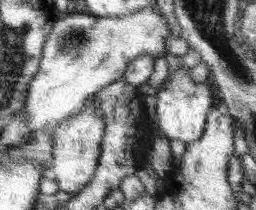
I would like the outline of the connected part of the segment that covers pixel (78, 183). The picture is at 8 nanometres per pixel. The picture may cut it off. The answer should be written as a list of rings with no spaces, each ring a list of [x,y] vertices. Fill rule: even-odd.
[[[91,98],[87,105],[78,113],[67,118],[56,127],[53,135],[52,165],[50,169],[56,177],[58,189],[66,193],[79,192],[93,179],[98,167],[102,141],[104,138],[104,119],[100,115],[97,103]]]

